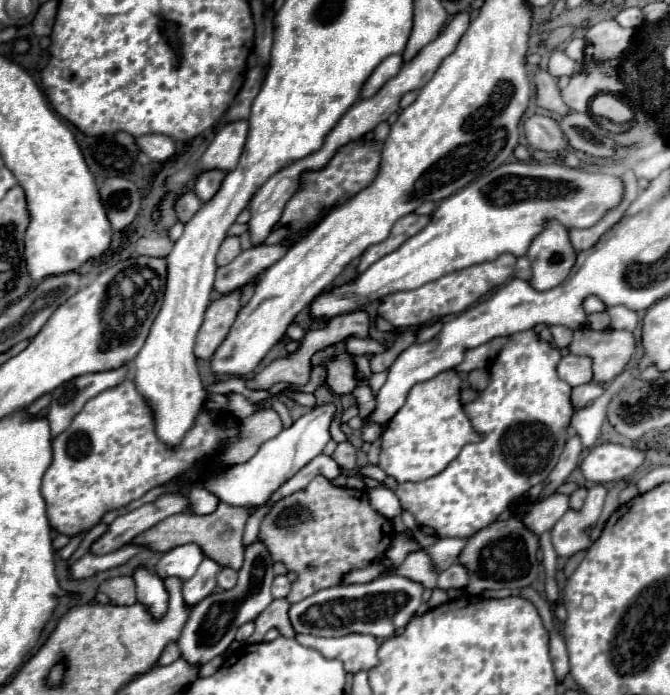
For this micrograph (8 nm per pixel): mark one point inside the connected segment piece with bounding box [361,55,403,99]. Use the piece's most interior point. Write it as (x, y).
(390, 67)

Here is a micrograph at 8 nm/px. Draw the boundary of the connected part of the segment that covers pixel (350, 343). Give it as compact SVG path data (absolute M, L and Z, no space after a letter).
M347 339L345 351L351 355L377 355L383 351L383 347L375 339Z

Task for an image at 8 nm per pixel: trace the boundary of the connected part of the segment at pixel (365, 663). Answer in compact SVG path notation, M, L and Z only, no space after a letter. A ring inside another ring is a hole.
M351 633L335 639L297 639L301 645L317 649L323 657L327 659L341 659L345 665L345 671L357 673L357 671L367 671L375 665L379 665L377 659L377 647L379 643L375 641L373 635L361 635L361 633ZM333 641L345 641L345 643L333 643Z

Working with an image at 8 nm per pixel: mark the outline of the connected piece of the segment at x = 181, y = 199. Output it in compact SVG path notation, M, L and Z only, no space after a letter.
M189 189L187 193L181 193L173 203L173 209L175 209L179 221L183 221L183 223L187 223L199 211L199 207L201 207L201 201L193 193L193 189Z

